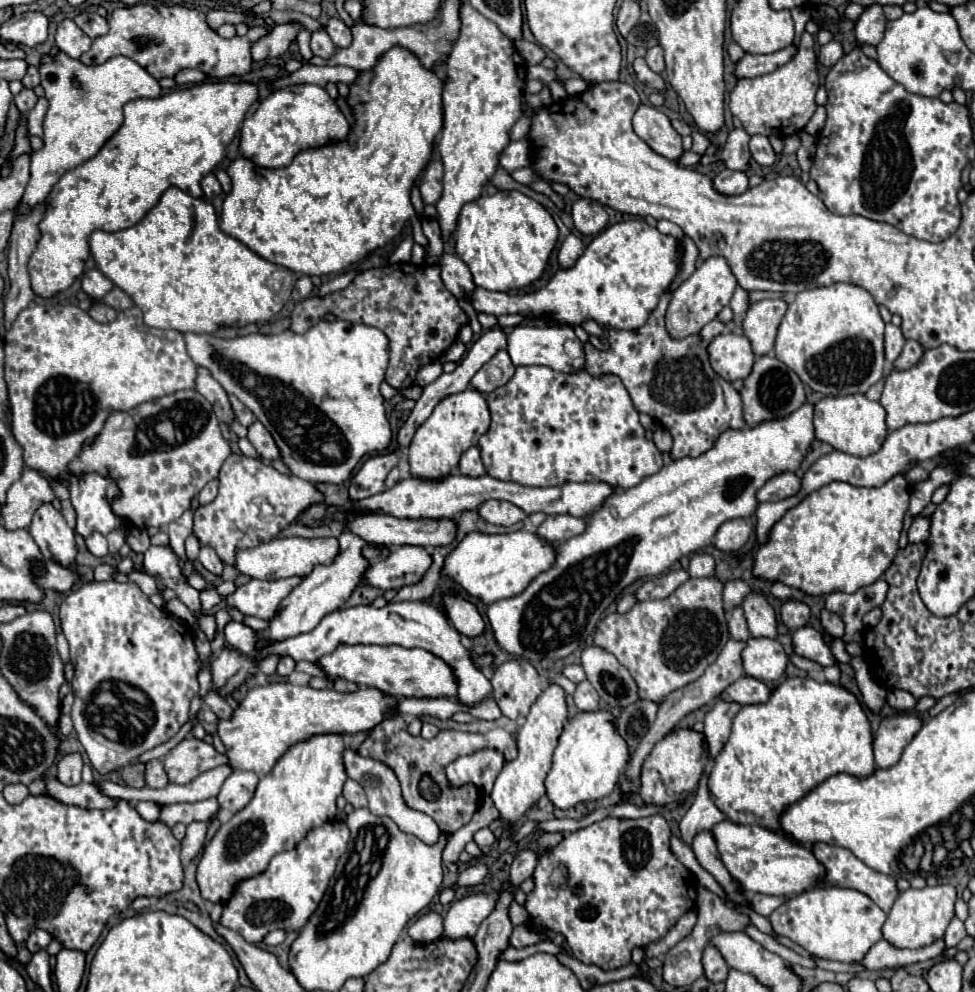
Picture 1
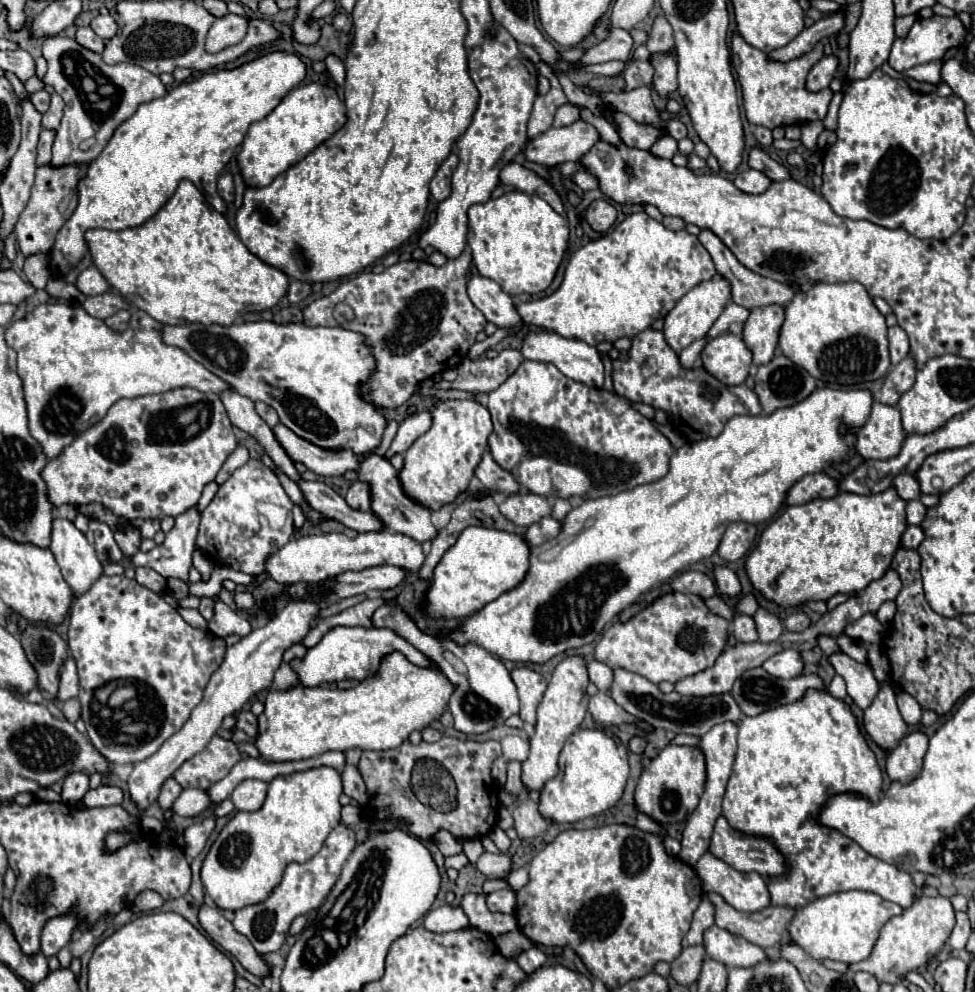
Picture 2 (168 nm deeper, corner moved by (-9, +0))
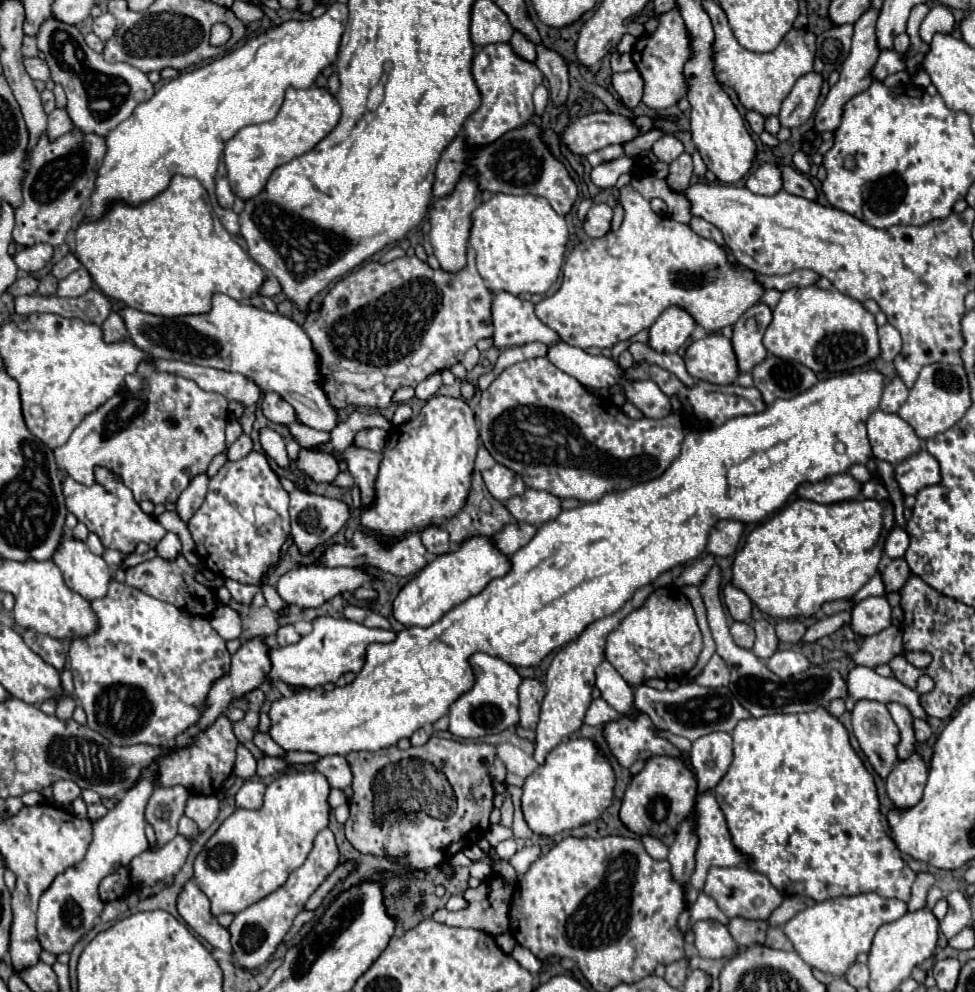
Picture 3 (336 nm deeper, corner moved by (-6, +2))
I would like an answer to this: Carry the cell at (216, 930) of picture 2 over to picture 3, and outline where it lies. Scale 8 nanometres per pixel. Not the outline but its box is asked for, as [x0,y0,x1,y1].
[176,880,232,952]

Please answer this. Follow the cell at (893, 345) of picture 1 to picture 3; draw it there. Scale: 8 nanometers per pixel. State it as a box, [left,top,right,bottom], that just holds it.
[878,324,902,360]

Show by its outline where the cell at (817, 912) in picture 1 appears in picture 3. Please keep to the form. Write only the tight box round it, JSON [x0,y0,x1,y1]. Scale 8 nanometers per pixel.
[784,894,906,976]

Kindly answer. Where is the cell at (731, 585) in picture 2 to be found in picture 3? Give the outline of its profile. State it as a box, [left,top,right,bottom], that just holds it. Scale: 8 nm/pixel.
[724,584,752,622]

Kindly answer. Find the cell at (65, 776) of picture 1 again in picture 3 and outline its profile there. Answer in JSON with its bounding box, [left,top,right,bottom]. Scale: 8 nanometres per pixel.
[52,780,82,806]

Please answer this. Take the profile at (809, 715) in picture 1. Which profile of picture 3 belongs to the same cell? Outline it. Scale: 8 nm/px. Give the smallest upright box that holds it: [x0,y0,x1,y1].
[714,708,916,902]

